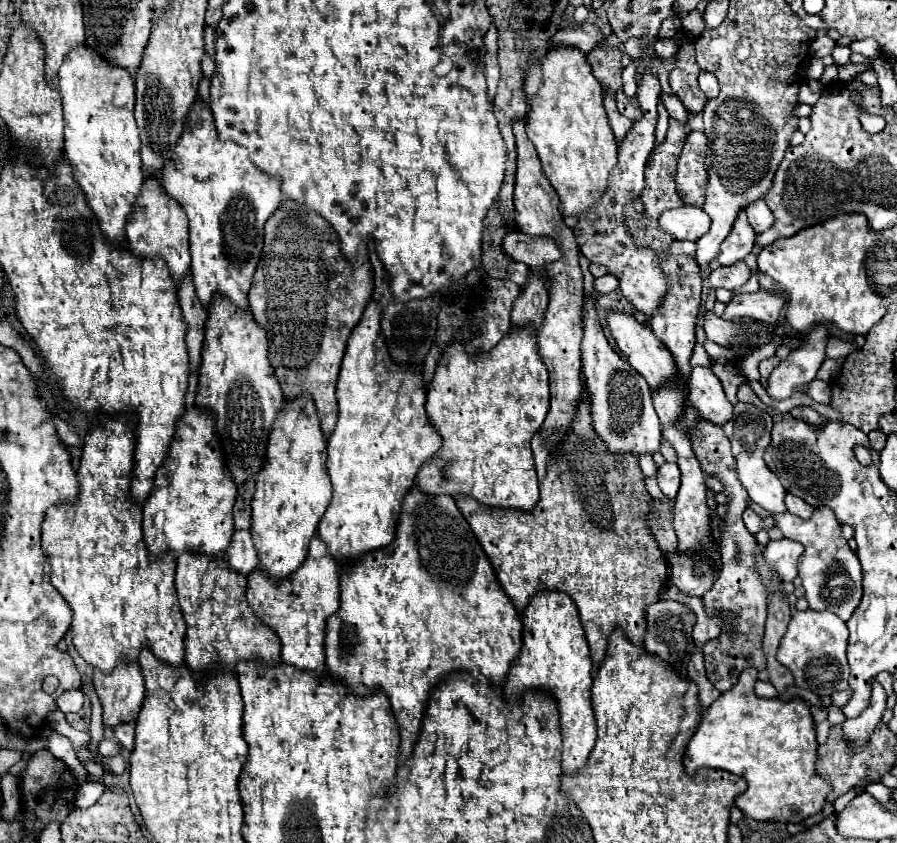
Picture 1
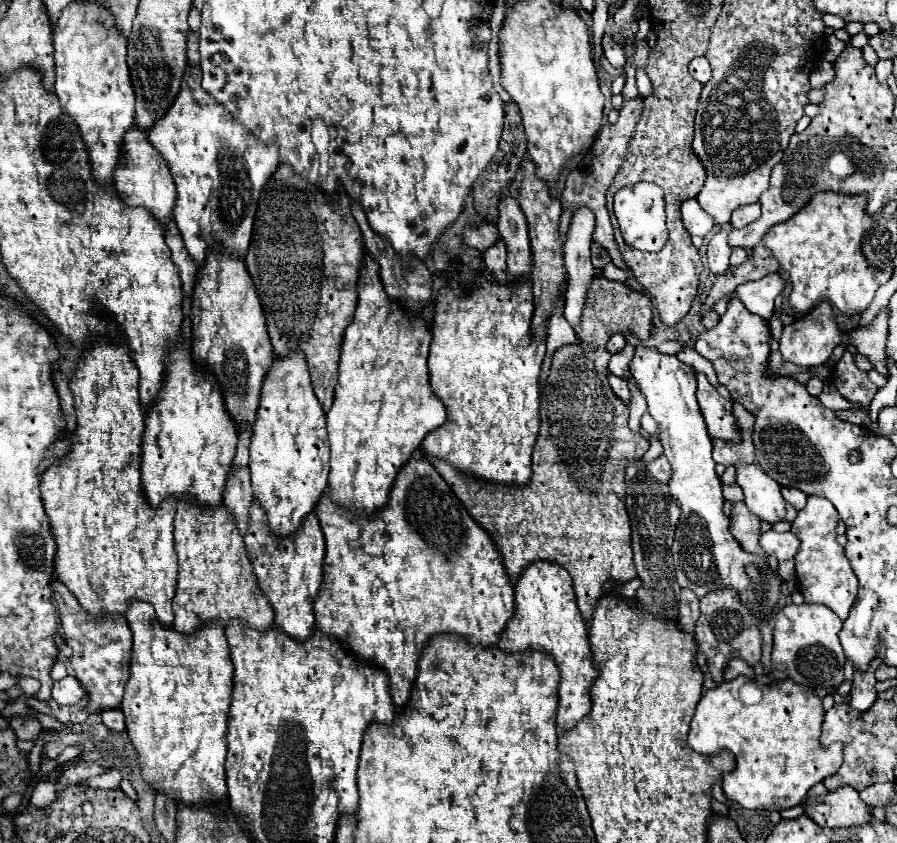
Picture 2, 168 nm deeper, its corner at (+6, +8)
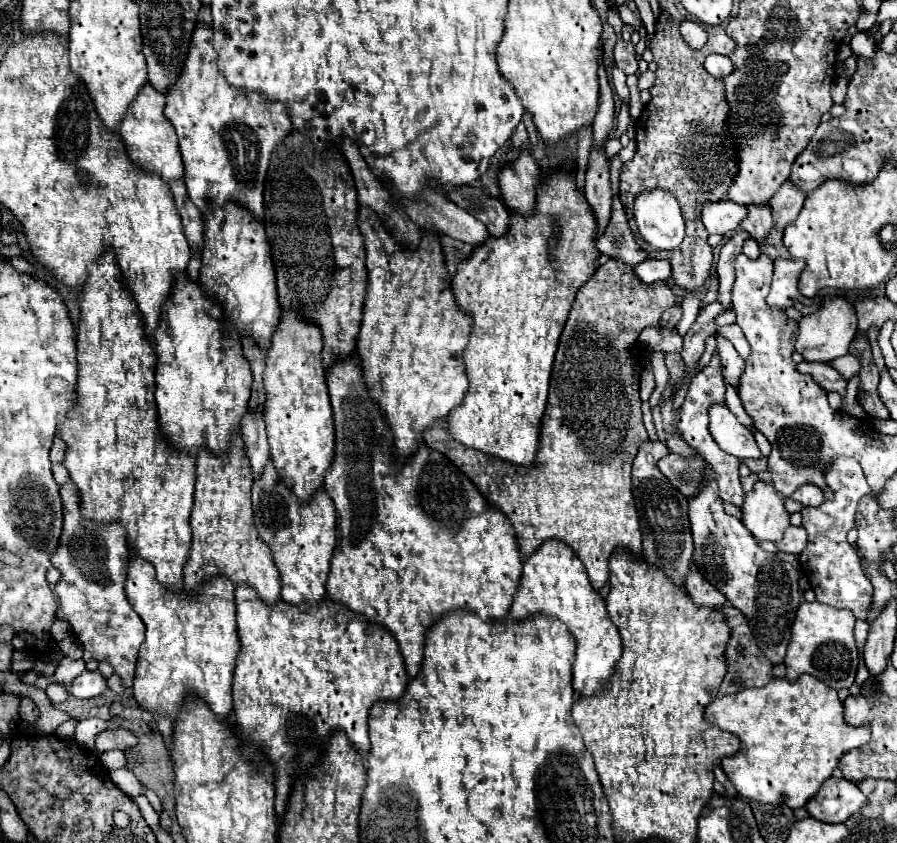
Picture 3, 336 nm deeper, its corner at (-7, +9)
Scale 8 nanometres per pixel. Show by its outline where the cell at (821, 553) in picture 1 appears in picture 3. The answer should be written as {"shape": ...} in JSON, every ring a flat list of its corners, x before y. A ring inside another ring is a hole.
{"shape":[[838,456,834,460,836,466,826,468,826,484,834,488,834,498,824,500,824,504,816,508,804,508,802,510,802,526,808,532,808,544,800,552,800,566,804,574,808,576,816,600,824,602,834,608,848,608,854,612,858,620,868,620,868,610,872,608,872,584,864,574,862,558,858,552,848,544,846,534,854,526,854,512,858,500,870,492,864,472,860,468,852,468,852,464,858,464,854,458],[842,466,842,468,838,468],[848,466,848,468,846,468],[828,470,834,470,834,474,828,474],[838,488,838,492,836,492]]}

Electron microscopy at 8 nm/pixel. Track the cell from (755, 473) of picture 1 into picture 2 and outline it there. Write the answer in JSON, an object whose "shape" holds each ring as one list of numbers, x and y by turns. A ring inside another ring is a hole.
{"shape":[[757,463,735,465,737,485,743,489,745,505,751,513,767,523,783,521,785,499,781,497,781,487,773,481]]}

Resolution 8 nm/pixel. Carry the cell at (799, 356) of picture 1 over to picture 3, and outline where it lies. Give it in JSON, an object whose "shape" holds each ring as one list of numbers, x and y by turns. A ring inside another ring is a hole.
{"shape":[[824,296,822,306,810,314,804,316,798,322,798,338,796,338,796,352,800,352,808,362,830,362,834,358,840,358,848,354,850,342,856,336,858,330,858,318,854,306,842,298,842,296]]}

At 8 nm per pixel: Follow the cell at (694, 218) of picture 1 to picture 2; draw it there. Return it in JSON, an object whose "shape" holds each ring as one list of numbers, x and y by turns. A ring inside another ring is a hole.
{"shape":[[685,199,681,203,681,219,683,219,683,227,691,235,705,237,713,229,713,219,709,217,709,213,701,209,697,199]]}

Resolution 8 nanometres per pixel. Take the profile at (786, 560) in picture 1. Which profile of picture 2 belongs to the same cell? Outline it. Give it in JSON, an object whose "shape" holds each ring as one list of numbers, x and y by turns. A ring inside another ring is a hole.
{"shape":[[767,531,761,535,759,539,761,547,765,549,767,555,775,557,777,561,787,561,787,559,793,559,795,553,799,551,799,539,787,531,787,533,777,533,777,531]]}

